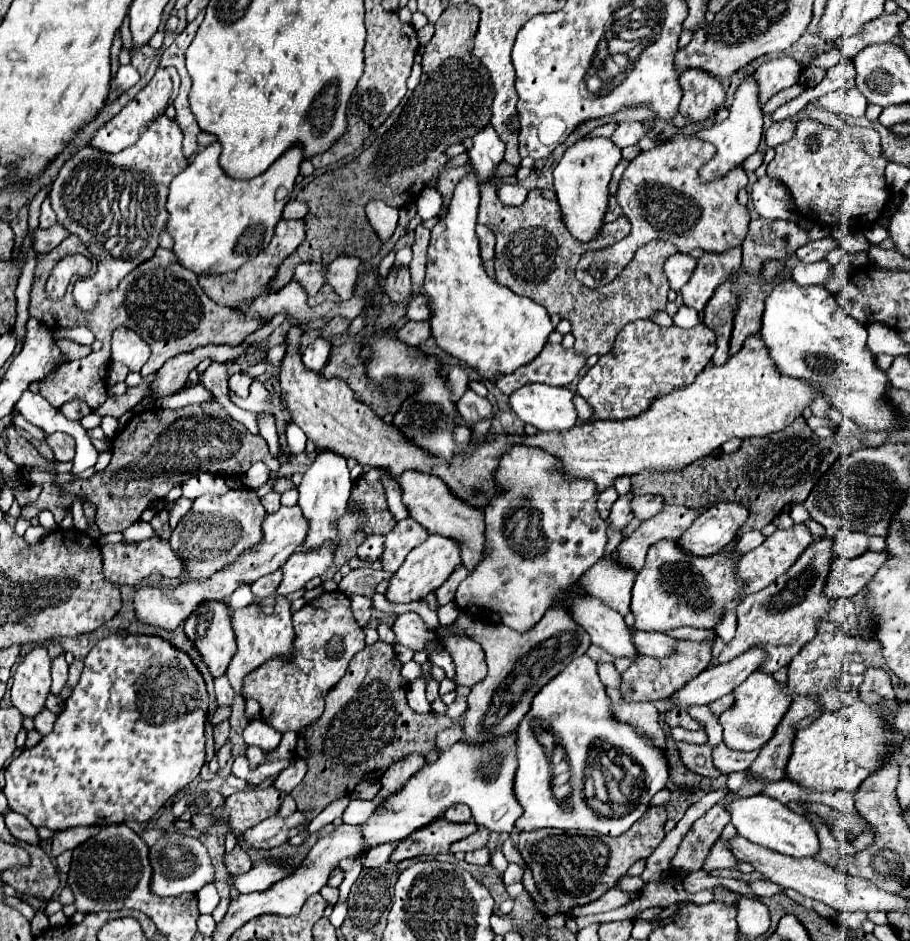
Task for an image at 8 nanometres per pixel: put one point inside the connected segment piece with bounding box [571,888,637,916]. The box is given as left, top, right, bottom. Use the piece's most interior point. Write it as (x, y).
(614, 898)

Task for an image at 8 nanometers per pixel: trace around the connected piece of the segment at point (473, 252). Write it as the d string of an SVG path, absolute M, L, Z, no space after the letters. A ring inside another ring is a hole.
M471 160L467 162L467 168L469 168L469 172L459 180L455 194L449 202L447 216L439 218L437 226L431 230L423 294L425 294L427 306L431 310L429 324L431 324L437 344L451 356L465 362L467 366L477 368L485 380L493 380L493 374L495 376L507 374L507 372L513 372L515 368L531 362L541 352L543 342L547 342L547 336L555 328L543 306L539 306L531 298L521 298L511 288L501 286L493 278L487 276L487 272L483 268L483 260L481 260L479 238L475 232L477 208L479 208L479 186L477 186L477 174L475 174Z

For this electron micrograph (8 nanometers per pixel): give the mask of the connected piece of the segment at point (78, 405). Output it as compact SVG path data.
M69 400L69 402L65 402L59 410L61 410L61 414L67 416L69 420L81 420L83 416L91 414L91 408L89 408L87 402L83 402L83 400Z

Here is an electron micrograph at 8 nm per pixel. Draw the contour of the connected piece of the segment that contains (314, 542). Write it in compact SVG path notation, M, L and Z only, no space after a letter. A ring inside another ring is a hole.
M319 450L315 460L311 462L309 470L303 474L301 484L297 486L297 490L299 490L299 502L297 504L301 506L303 514L309 520L309 534L307 534L301 548L317 548L319 544L323 544L327 540L335 540L335 536L337 536L335 524L347 508L351 486L353 484L349 478L347 458L343 458L341 454L329 452L329 450Z

